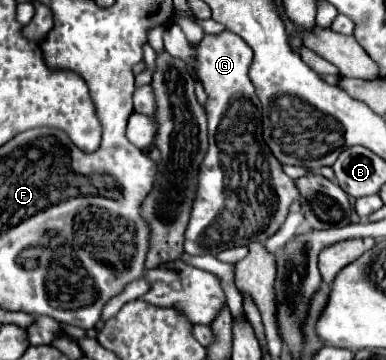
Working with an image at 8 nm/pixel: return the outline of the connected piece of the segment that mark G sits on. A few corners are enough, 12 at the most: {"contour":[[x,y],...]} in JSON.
{"contour":[[250,46],[164,48],[208,94],[192,256],[264,242],[298,198],[262,140]]}

